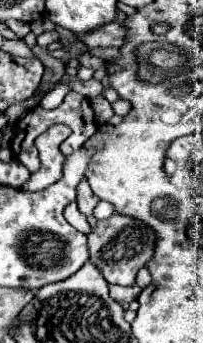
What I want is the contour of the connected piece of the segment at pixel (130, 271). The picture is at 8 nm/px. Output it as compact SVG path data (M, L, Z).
M111 215L105 221L97 221L93 231L87 235L91 263L103 273L107 283L115 285L135 285L137 271L151 259L151 251L155 247L155 235L151 235L149 227L135 219L127 219L125 215Z

